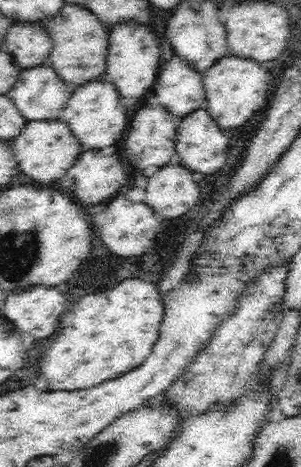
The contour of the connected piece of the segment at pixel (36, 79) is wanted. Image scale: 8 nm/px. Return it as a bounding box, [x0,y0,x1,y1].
[7,62,74,120]

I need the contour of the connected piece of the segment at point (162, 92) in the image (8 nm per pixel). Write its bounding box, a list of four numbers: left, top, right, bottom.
[155,54,206,116]

